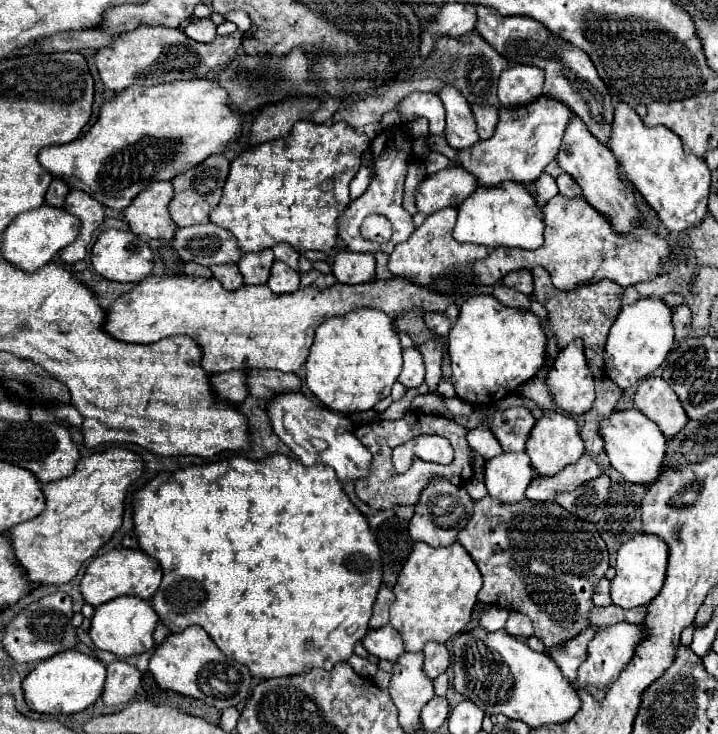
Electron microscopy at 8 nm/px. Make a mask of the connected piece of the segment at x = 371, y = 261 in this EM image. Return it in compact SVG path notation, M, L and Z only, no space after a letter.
M340 252L332 266L334 276L342 284L364 284L376 280L376 258L374 254Z

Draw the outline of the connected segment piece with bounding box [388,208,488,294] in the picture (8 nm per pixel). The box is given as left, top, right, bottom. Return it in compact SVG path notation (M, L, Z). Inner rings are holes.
M442 208L430 216L426 216L424 224L420 228L414 230L414 234L402 242L402 244L396 244L394 252L390 254L390 262L388 262L388 268L394 276L400 276L404 280L410 280L422 288L428 288L428 290L434 290L434 292L440 292L440 294L456 294L456 290L464 290L464 288L472 288L474 286L474 264L478 260L484 260L488 256L488 248L484 246L476 246L476 244L460 244L452 238L452 230L454 230L454 224L456 224L456 218L458 218L458 212L454 208Z

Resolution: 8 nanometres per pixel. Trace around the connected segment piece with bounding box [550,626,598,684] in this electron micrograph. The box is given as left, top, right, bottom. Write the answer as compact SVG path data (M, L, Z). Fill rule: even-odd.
M590 626L588 630L584 630L582 634L578 634L572 642L568 642L566 646L554 648L550 650L550 656L554 658L554 662L560 666L562 674L574 684L576 682L576 672L580 668L580 664L586 660L588 656L588 642L594 638L594 634L598 632L598 628Z

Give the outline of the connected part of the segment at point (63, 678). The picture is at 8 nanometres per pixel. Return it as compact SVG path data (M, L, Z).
M76 648L60 652L50 660L40 662L22 682L26 704L30 710L40 714L74 714L90 708L104 692L106 666Z

